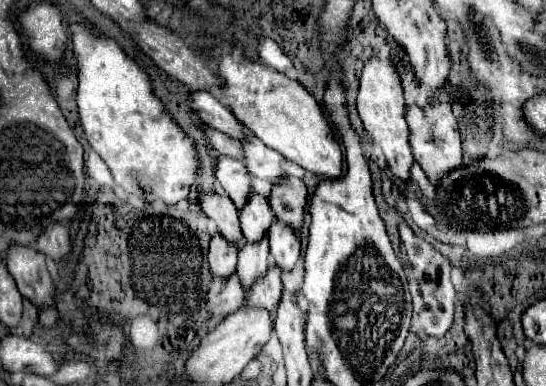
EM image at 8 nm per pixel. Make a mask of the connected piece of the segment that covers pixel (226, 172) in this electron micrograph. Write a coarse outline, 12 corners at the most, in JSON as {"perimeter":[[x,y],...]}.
{"perimeter":[[220,157],[216,179],[242,209],[252,189],[244,161]]}

